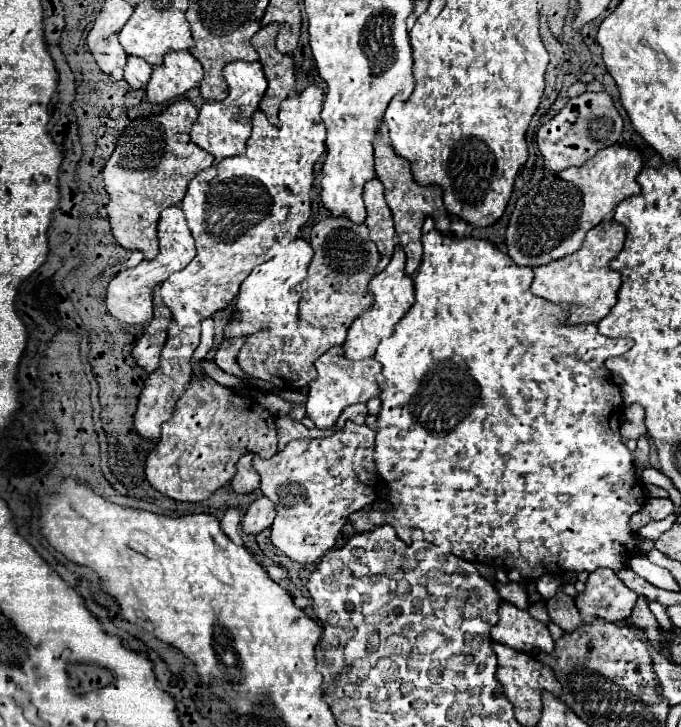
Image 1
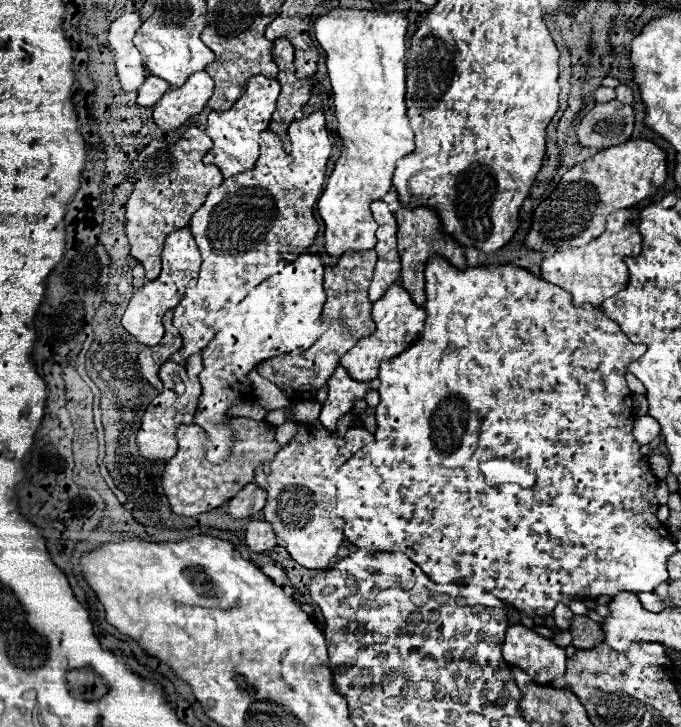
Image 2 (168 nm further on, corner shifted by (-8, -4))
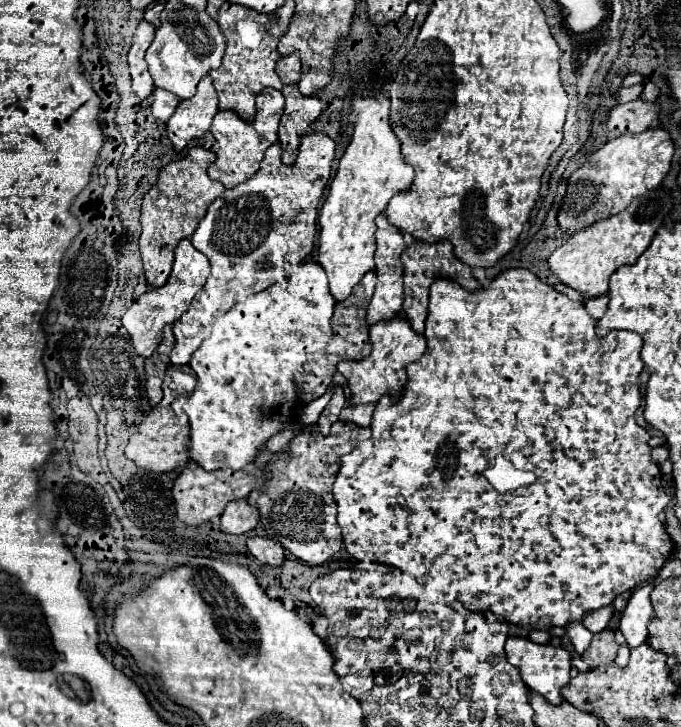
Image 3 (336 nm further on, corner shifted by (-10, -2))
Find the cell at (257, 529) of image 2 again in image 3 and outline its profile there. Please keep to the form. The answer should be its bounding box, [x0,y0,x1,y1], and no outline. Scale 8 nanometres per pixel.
[248,538,286,566]

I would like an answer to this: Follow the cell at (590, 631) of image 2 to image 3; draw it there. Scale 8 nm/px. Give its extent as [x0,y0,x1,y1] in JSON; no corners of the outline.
[582,630,618,668]

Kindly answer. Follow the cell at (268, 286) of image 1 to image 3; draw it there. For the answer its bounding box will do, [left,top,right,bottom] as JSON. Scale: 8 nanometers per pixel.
[172,262,336,472]

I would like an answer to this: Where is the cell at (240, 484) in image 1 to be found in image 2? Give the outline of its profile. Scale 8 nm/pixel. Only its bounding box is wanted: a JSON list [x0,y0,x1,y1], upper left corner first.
[228,482,266,518]

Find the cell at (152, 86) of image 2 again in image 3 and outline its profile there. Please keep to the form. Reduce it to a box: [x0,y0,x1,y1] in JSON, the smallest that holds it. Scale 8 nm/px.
[152,88,180,122]

